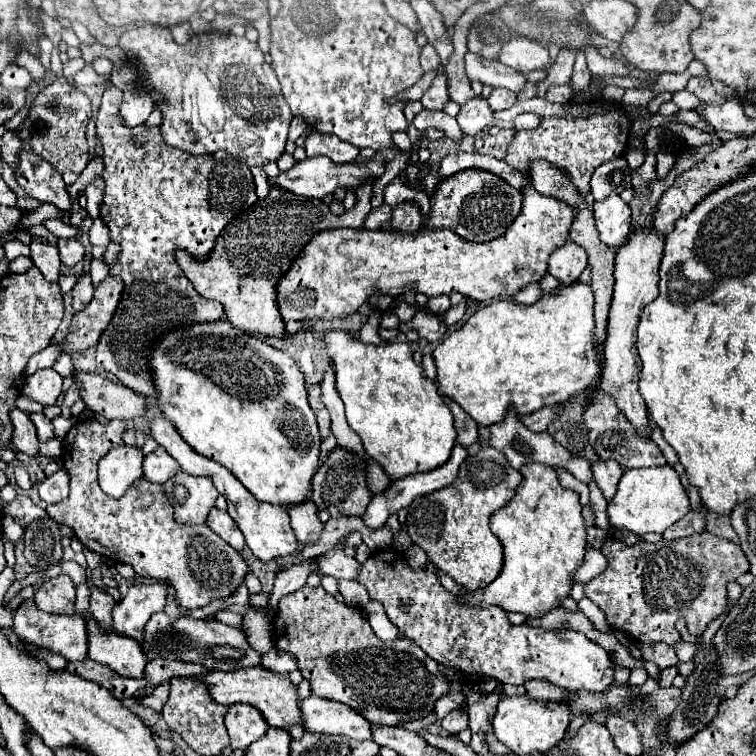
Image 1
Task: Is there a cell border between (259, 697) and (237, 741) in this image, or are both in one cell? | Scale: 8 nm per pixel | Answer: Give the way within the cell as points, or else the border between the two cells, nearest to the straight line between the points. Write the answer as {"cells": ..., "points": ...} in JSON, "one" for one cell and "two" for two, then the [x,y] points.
{"cells":"two","points":[[228,707],[231,704],[238,703],[250,704],[259,709],[259,712],[270,727]]}

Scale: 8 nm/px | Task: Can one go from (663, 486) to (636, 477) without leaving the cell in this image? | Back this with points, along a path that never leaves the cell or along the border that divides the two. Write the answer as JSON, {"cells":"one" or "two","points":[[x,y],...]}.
{"cells":"one","points":[[649,487]]}

